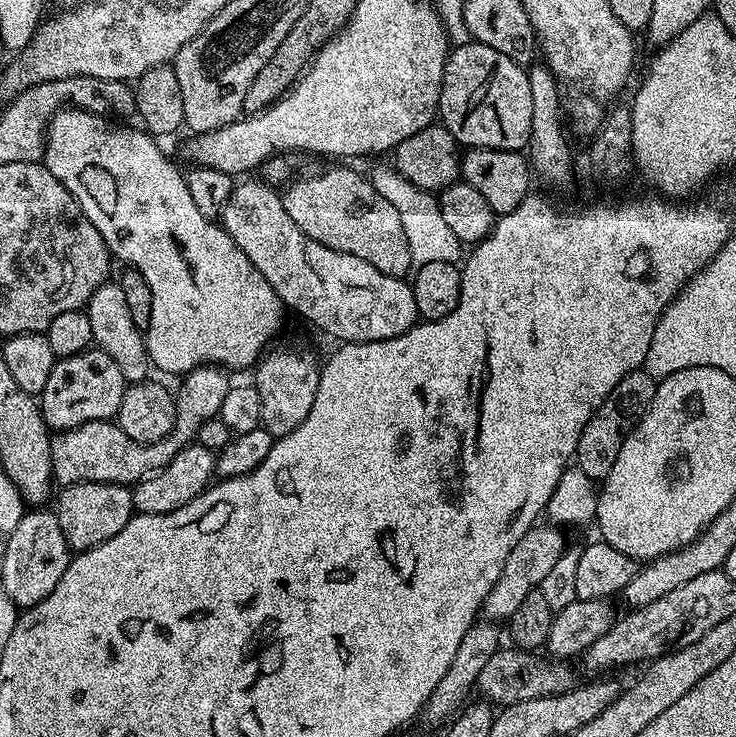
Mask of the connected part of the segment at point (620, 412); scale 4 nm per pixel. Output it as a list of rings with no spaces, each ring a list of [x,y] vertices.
[[[637,370],[626,374],[614,390],[610,390],[608,397],[594,410],[590,422],[582,430],[582,438],[578,438],[578,446],[574,457],[575,467],[586,474],[586,478],[602,482],[606,474],[610,474],[614,461],[618,458],[618,450],[622,450],[622,442],[634,431],[636,424],[646,414],[650,402],[656,393],[658,381],[649,372]]]

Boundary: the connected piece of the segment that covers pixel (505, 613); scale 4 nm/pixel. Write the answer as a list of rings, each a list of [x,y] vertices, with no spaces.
[[[540,522],[526,534],[522,534],[522,538],[518,538],[518,543],[514,545],[514,550],[510,550],[510,555],[502,566],[502,574],[498,574],[498,582],[494,582],[494,590],[490,590],[490,594],[486,594],[484,599],[482,616],[485,621],[508,621],[514,610],[518,610],[518,602],[522,602],[526,594],[539,589],[542,578],[550,574],[550,566],[554,566],[554,562],[558,562],[558,558],[566,551],[564,536],[560,532],[563,531],[559,527]]]

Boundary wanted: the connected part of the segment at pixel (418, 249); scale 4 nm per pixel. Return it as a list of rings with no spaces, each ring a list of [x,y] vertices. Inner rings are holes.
[[[387,167],[374,169],[370,172],[370,179],[374,190],[378,190],[378,194],[382,194],[382,198],[386,198],[390,206],[394,206],[394,210],[398,210],[398,218],[402,218],[402,230],[406,230],[406,242],[410,242],[413,265],[419,266],[426,262],[456,264],[461,259],[462,243],[446,226],[439,199],[433,193],[425,192],[423,188],[402,178],[402,174],[398,174],[395,167]]]

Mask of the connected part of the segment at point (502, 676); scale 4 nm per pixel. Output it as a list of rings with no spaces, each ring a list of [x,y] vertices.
[[[501,646],[497,648],[494,654],[490,654],[490,662],[486,662],[486,666],[482,666],[482,672],[478,674],[476,679],[476,688],[478,692],[484,695],[481,697],[493,705],[507,706],[509,704],[517,704],[518,702],[526,702],[530,698],[557,696],[577,687],[578,679],[576,680],[575,674],[564,665],[567,663],[561,662],[556,658],[543,658],[544,660],[539,660],[536,656],[539,655],[529,654],[527,651],[515,646]]]

